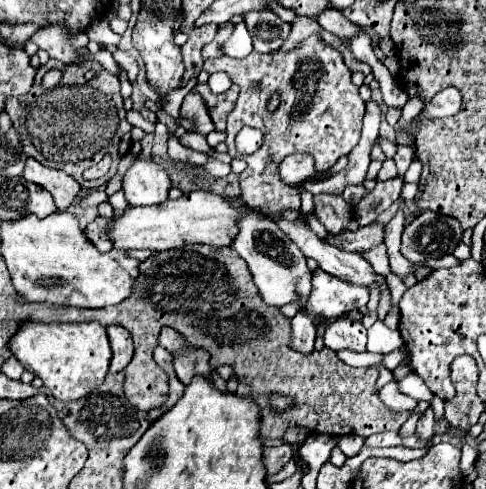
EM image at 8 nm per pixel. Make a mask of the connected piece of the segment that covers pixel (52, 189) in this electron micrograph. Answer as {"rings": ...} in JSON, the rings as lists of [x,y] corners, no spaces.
{"rings":[[[27,159],[23,177],[25,177],[25,181],[31,181],[31,183],[47,189],[53,195],[59,211],[69,209],[75,203],[75,197],[79,197],[79,193],[81,193],[79,183],[73,177],[69,177],[65,171],[57,171],[57,169],[53,171],[33,159]]]}

